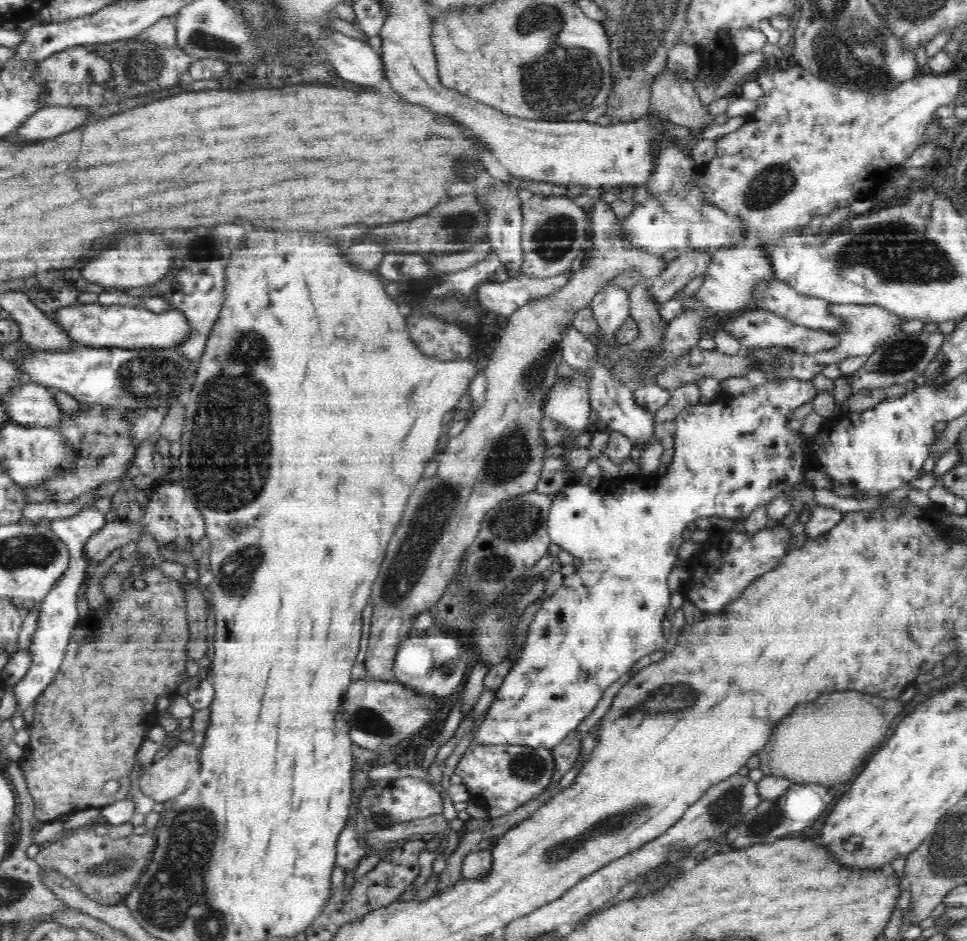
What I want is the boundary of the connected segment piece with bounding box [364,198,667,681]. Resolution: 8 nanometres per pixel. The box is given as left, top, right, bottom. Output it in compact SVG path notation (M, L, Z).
M598 198L592 206L590 222L593 238L597 238L597 246L601 246L601 253L594 255L593 260L586 263L586 266L581 266L562 289L546 298L530 301L509 316L505 330L495 344L484 370L487 380L484 404L478 406L462 433L451 438L448 445L442 448L438 472L431 478L418 481L413 494L408 498L406 512L388 543L379 576L370 594L369 602L373 604L372 632L370 632L366 660L364 660L370 680L393 680L394 657L398 647L410 632L413 618L419 612L427 611L443 597L447 586L455 576L462 554L477 537L485 514L507 499L535 491L544 466L544 453L548 448L540 435L545 398L548 397L549 390L553 388L558 378L556 368L563 361L561 340L565 330L573 324L576 312L588 308L594 295L604 288L604 283L622 273L634 269L641 274L643 280L651 281L658 278L667 267L662 255L642 254L634 246L626 245L622 237L618 239L618 218L610 205L601 198Z

